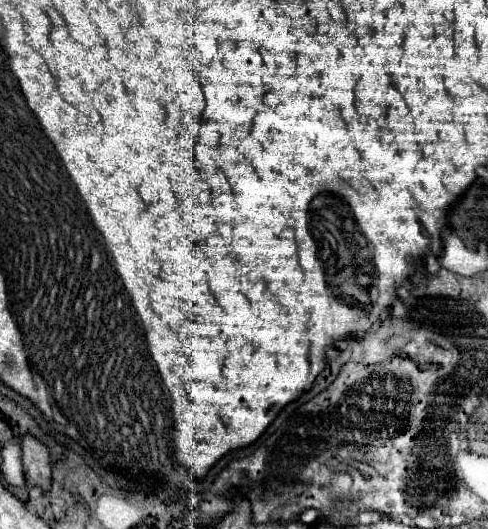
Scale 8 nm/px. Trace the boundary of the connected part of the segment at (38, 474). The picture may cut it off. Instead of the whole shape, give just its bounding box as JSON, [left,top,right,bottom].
[21,436,51,494]

